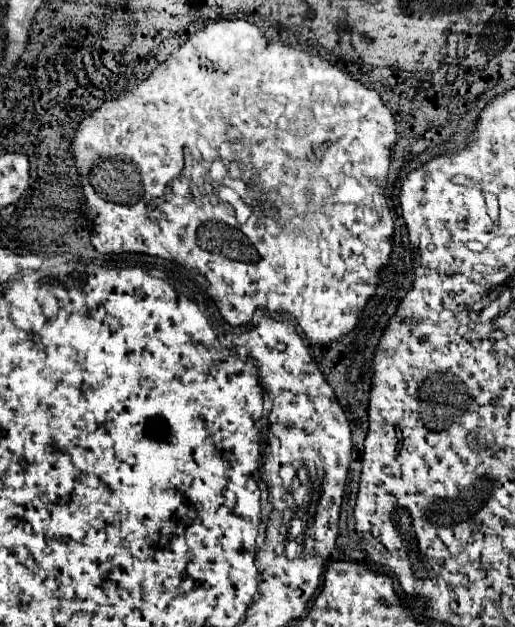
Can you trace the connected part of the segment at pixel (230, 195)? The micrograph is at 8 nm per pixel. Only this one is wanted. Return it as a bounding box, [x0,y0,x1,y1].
[71,18,397,344]

